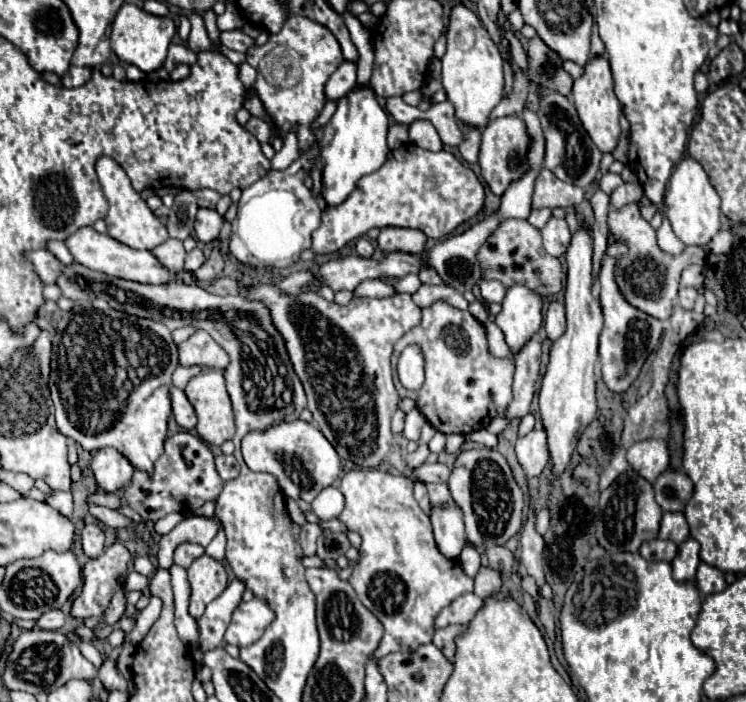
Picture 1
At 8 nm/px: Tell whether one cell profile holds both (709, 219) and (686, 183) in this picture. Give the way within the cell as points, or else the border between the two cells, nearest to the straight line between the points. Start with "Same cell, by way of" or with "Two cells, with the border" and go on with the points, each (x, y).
Same cell, by way of (692, 202)

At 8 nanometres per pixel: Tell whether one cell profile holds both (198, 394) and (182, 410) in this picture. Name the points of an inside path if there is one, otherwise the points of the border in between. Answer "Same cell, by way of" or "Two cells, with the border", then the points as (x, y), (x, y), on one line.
Two cells, with the border (184, 390), (197, 415), (197, 423), (193, 432)

